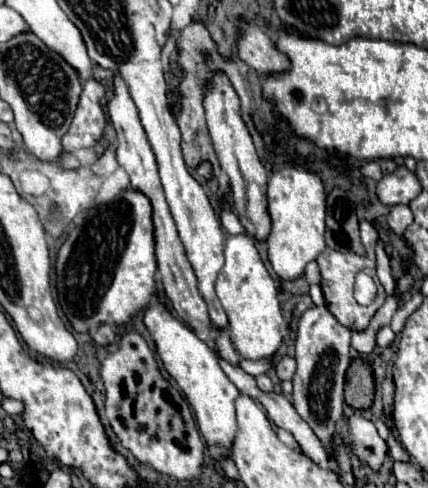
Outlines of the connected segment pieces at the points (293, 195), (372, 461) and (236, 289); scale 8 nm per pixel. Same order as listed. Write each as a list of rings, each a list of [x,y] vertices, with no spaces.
[[[294,167],[278,169],[268,179],[268,217],[270,217],[270,233],[266,237],[268,259],[276,275],[284,281],[298,279],[304,273],[304,267],[314,261],[320,251],[326,249],[324,243],[324,213],[326,213],[326,193],[322,181]]]
[[[350,417],[348,419],[348,433],[342,435],[344,443],[356,453],[358,459],[366,461],[372,469],[378,469],[388,453],[386,441],[378,435],[372,421],[364,417]]]
[[[228,235],[224,245],[226,263],[216,281],[216,295],[222,301],[222,307],[228,315],[230,339],[236,351],[244,359],[260,361],[270,359],[284,341],[288,325],[280,313],[278,289],[270,273],[266,271],[252,237],[248,235]]]

